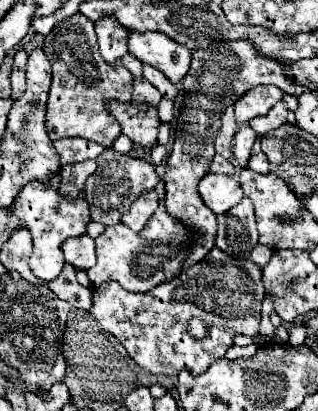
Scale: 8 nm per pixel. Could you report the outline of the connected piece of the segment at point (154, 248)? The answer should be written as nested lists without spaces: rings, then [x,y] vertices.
[[[159,179],[155,187],[159,195],[159,207],[149,219],[149,223],[143,227],[143,231],[133,233],[127,225],[111,225],[105,229],[103,235],[95,239],[97,245],[97,265],[87,271],[93,285],[105,283],[105,281],[117,281],[127,291],[145,293],[159,283],[171,281],[173,277],[179,277],[183,273],[183,255],[187,255],[187,243],[191,243],[191,231],[179,223],[179,219],[173,219],[163,207],[165,199],[165,183]]]

